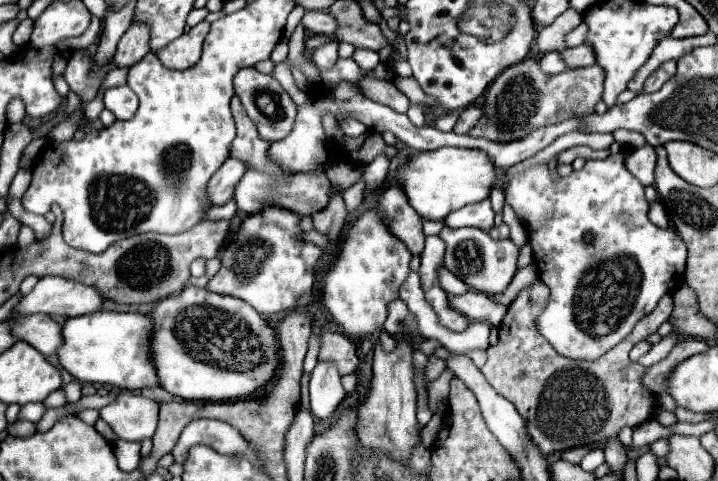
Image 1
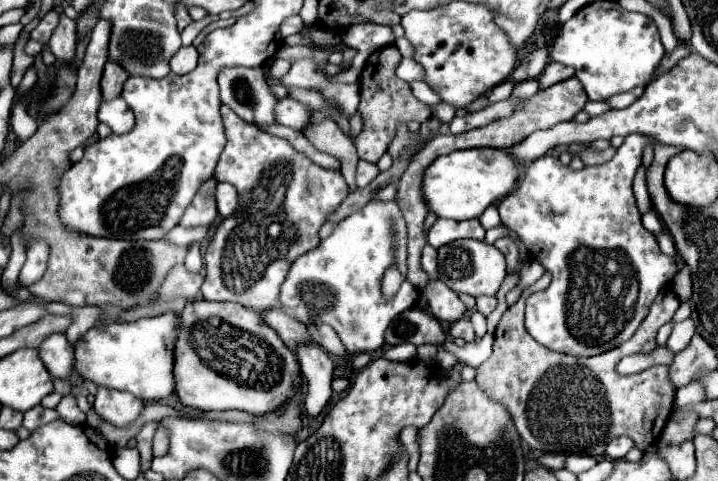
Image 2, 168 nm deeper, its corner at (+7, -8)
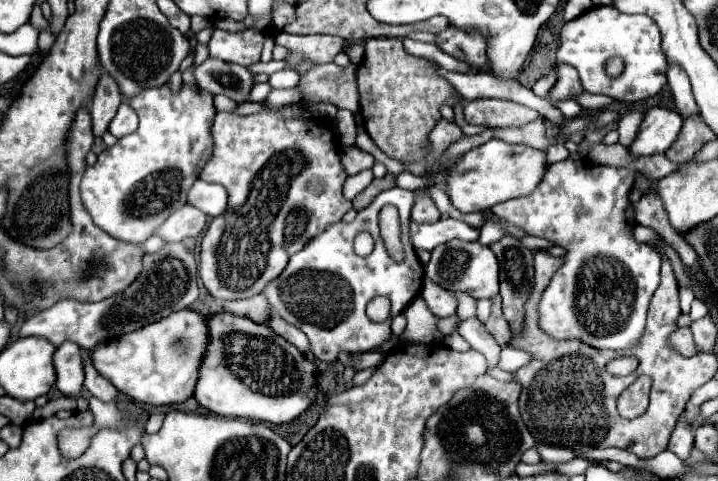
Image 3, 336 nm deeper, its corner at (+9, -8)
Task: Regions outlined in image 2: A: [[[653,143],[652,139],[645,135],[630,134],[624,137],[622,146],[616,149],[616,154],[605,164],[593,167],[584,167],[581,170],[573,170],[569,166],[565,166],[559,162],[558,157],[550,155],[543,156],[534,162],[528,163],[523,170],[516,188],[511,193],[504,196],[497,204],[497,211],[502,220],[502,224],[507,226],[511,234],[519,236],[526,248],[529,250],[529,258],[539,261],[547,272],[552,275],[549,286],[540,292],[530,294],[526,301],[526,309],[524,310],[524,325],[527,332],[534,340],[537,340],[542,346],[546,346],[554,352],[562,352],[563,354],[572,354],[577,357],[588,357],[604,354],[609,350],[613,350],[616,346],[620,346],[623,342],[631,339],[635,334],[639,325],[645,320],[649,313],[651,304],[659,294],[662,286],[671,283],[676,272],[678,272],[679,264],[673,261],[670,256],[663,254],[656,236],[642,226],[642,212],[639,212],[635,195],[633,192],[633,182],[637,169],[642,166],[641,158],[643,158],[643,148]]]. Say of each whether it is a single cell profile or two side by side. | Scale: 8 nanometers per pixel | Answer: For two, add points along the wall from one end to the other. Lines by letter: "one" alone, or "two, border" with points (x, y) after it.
A: one

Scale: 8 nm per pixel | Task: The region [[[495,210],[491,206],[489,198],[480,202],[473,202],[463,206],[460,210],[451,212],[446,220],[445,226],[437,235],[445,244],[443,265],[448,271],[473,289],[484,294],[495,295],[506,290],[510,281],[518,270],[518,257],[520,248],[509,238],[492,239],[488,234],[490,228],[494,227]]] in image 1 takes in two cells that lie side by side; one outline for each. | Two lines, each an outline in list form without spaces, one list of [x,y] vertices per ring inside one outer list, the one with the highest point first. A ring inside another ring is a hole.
[[[486,198],[451,212],[443,223],[450,228],[474,227],[490,231],[490,228],[494,227],[494,215],[495,210],[492,208],[489,198]]]
[[[443,226],[437,235],[445,244],[443,265],[448,271],[473,289],[484,294],[495,295],[506,290],[518,270],[520,248],[509,238],[492,239],[488,231],[474,227],[450,228]]]

